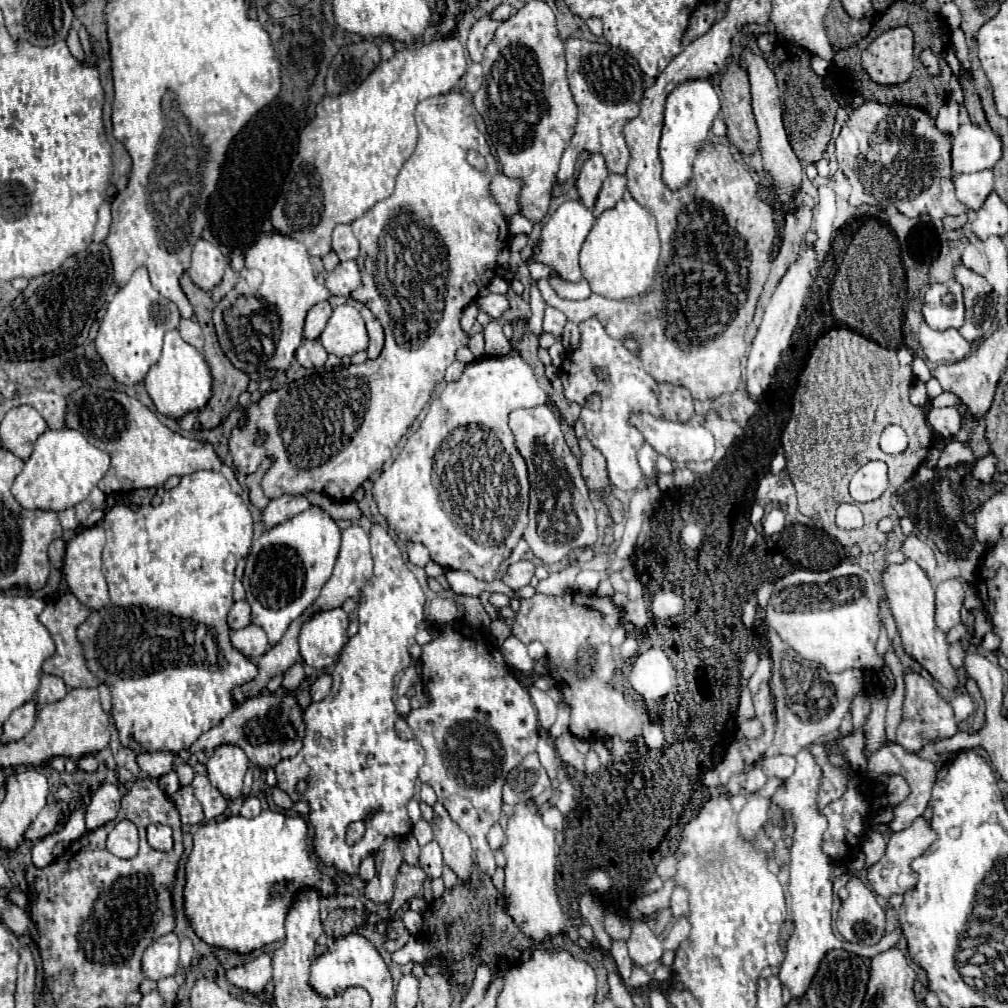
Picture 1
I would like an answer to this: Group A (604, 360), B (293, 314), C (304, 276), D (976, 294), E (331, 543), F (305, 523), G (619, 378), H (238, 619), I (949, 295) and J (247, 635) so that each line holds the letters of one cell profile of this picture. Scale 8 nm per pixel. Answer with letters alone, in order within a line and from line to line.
A G
B C
D
E F
H
I
J

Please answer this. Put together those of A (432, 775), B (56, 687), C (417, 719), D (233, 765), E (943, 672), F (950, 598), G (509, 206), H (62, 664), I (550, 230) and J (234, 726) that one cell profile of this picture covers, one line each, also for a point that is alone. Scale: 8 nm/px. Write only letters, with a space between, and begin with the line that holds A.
A C
B
D
E
F
G
H
I
J

